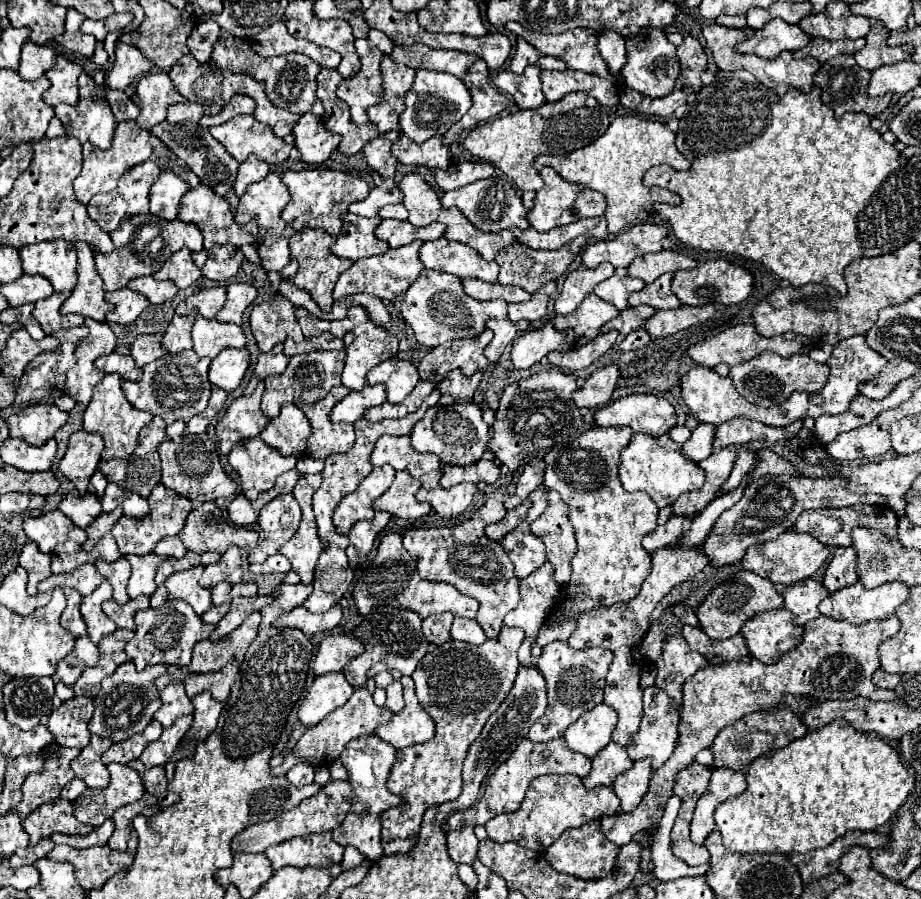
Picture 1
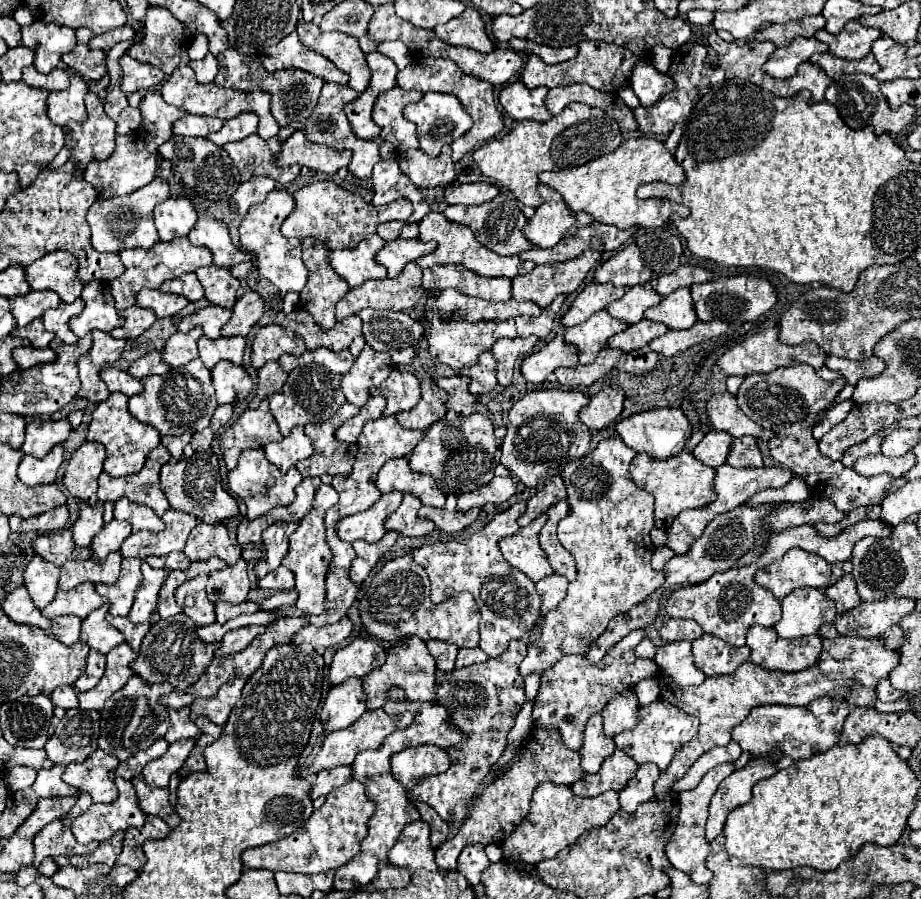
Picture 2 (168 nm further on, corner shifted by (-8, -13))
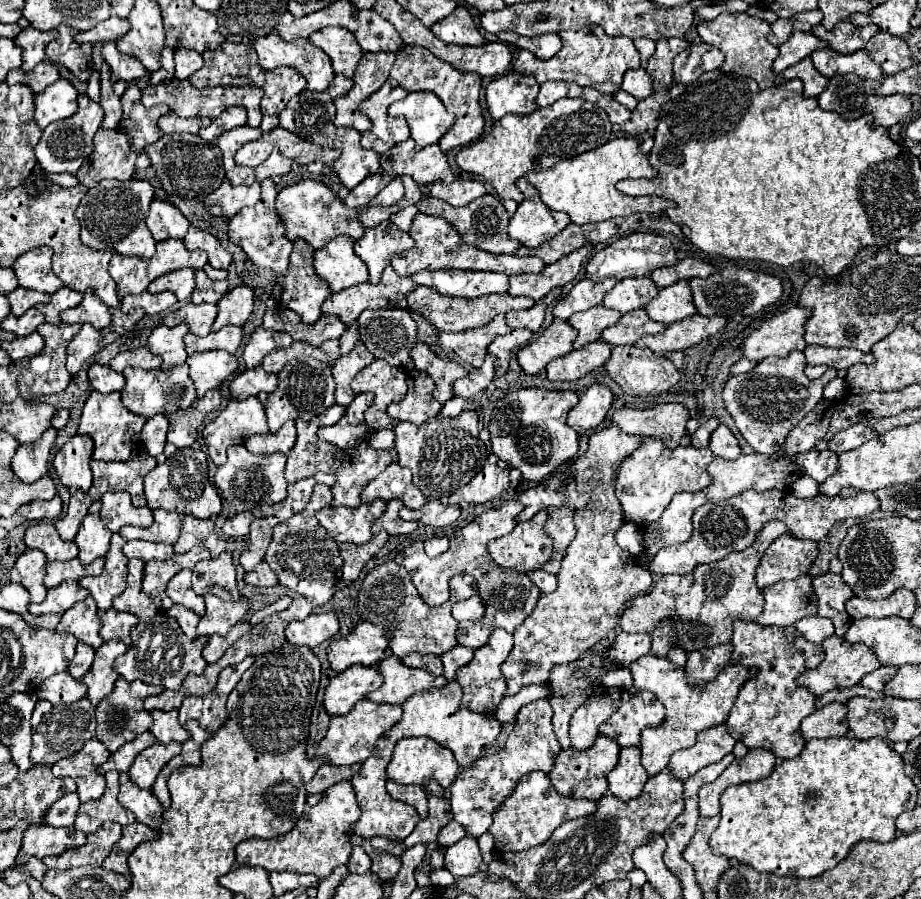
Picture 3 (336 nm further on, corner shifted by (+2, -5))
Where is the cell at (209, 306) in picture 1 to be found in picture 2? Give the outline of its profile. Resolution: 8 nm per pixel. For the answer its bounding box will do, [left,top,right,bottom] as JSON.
[178,305,232,339]

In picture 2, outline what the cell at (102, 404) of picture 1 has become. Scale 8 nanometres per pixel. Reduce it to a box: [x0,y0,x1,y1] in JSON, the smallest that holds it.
[88,393,160,477]

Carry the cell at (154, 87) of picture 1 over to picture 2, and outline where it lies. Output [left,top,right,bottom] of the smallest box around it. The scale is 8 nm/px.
[140,89,188,153]

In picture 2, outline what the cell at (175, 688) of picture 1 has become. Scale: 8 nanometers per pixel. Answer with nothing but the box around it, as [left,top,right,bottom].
[164,707,200,743]

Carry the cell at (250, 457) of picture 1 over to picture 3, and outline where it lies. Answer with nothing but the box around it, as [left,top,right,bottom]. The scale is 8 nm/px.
[214,445,286,515]

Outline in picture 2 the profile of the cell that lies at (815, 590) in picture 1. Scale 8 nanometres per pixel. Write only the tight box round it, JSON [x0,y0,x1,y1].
[774,589,836,639]

